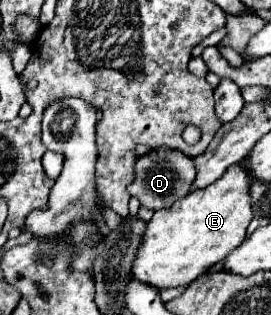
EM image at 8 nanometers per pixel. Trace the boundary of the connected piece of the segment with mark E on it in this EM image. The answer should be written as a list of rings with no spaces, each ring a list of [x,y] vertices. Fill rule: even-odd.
[[[234,164],[204,190],[194,190],[168,210],[156,210],[146,224],[142,242],[132,260],[132,276],[156,290],[180,288],[194,282],[244,240],[246,228],[254,218],[248,188],[248,174],[240,164]]]

